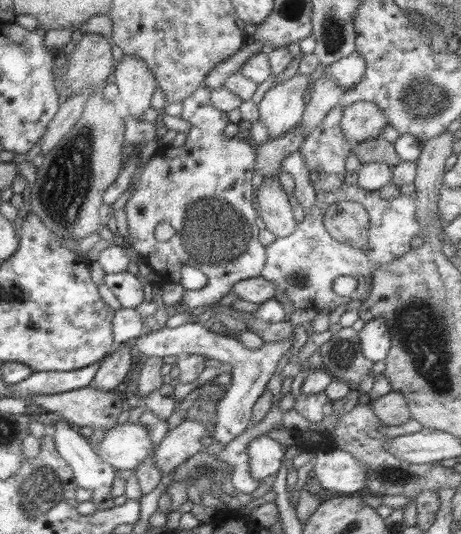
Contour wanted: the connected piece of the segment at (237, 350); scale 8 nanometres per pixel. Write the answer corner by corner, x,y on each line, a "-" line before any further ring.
183,323
174,328
161,327
157,331
151,331
149,334
127,341
127,344
134,353
147,357
163,358
177,354
200,354
207,359
213,358
223,364
230,364
231,385
225,389
216,404
215,429
211,436
213,442
227,444
248,428
252,406
257,397
266,389
266,384
277,368
279,358
295,344
295,338
295,332
293,332
293,336
286,339
264,342
259,348
247,348
238,339
211,331
211,328
205,328
200,323

